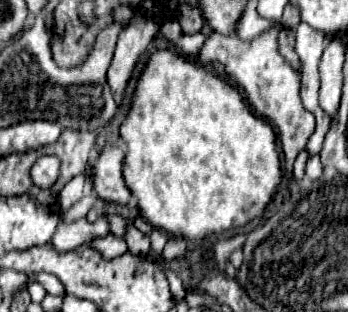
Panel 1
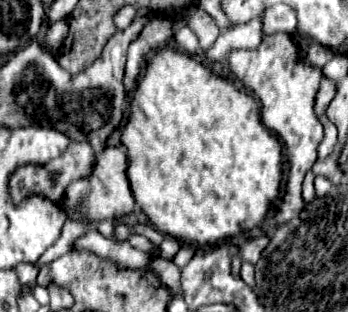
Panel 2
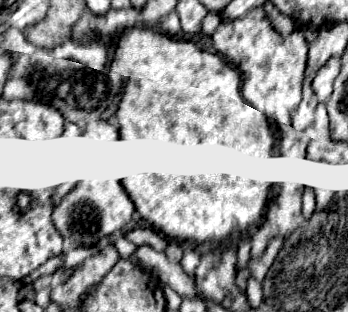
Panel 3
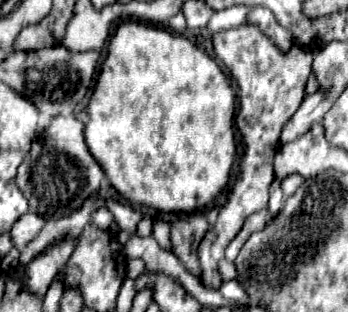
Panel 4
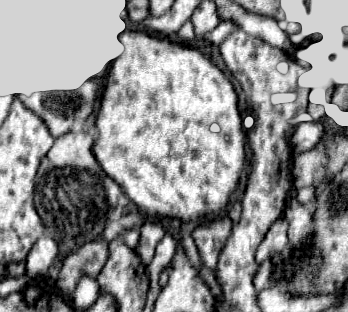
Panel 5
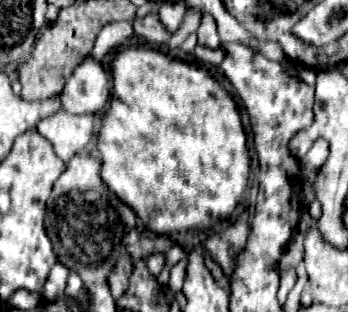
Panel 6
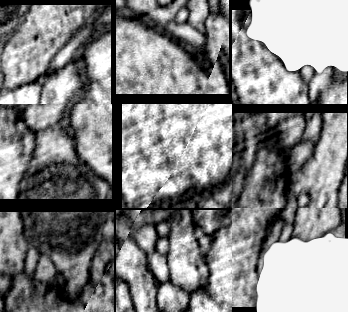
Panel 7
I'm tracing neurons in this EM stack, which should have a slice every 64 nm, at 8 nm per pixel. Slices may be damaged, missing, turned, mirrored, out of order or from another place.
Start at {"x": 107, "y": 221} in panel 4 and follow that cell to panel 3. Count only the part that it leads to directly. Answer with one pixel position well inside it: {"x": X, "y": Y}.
{"x": 125, "y": 249}

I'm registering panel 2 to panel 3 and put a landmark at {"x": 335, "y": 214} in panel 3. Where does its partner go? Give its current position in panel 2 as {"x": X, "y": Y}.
{"x": 334, "y": 210}

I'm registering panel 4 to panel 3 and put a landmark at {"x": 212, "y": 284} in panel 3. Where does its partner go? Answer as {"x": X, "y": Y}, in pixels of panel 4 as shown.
{"x": 178, "y": 253}

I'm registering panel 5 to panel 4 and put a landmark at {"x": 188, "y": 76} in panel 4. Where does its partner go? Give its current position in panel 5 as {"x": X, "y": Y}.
{"x": 200, "y": 87}

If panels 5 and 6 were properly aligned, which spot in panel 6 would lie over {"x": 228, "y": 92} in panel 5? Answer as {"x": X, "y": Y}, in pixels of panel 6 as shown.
{"x": 236, "y": 108}

